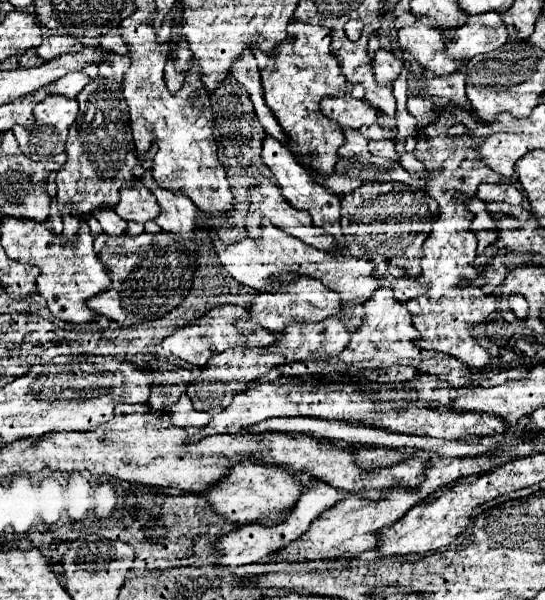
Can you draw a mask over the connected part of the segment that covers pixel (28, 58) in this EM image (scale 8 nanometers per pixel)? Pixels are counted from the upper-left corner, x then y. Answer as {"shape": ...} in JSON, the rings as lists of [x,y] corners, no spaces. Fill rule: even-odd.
{"shape":[[[28,49],[18,61],[20,61],[22,67],[36,67],[36,65],[42,65],[42,63],[44,63],[44,61],[38,57],[38,53],[36,53],[34,49]]]}

